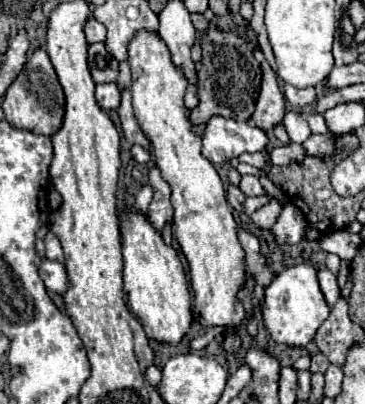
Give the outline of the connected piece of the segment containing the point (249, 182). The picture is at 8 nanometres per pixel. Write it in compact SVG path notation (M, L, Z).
M244 175L240 181L240 189L246 197L258 197L258 195L266 195L264 187L260 185L260 179L254 175Z

